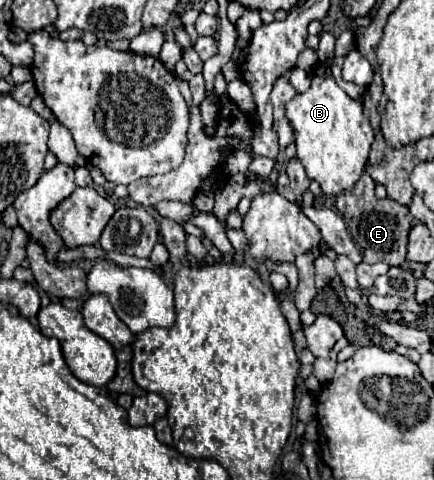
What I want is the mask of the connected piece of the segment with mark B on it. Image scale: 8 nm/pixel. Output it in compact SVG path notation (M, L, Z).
M319 65L313 75L311 89L295 95L287 103L287 117L291 121L297 145L297 157L303 163L307 177L321 185L327 195L349 191L363 173L369 147L373 143L373 129L359 101L353 101L333 79L329 65Z

